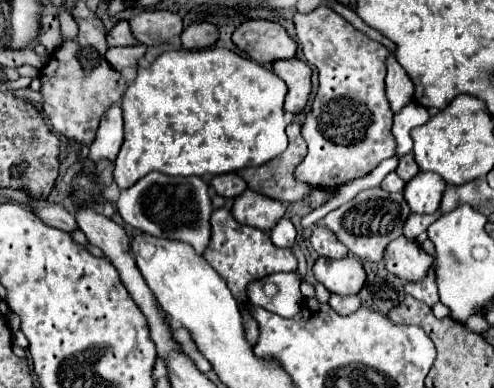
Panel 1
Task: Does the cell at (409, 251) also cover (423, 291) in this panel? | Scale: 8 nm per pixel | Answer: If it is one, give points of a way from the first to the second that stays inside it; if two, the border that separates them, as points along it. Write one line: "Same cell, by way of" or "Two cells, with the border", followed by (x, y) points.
Two cells, with the border (405, 282), (418, 282), (419, 280), (422, 280), (429, 273), (429, 270), (432, 267), (434, 267)

